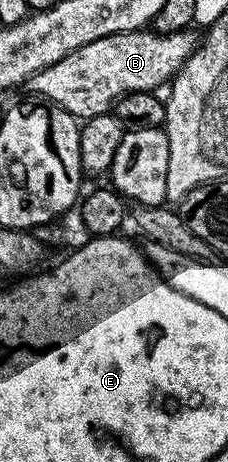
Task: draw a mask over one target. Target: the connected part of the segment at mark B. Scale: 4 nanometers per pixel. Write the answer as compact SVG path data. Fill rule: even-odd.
M142 28L128 30L122 34L103 36L99 40L91 40L91 44L83 44L83 48L63 56L63 60L43 68L38 74L33 74L27 83L27 90L30 90L28 93L59 104L78 120L108 114L114 109L117 99L123 95L134 94L137 90L156 91L157 86L163 85L162 87L164 87L170 79L176 76L181 70L181 66L199 45L198 35L195 36L193 33L192 29L188 29L174 34L159 34L152 29Z

